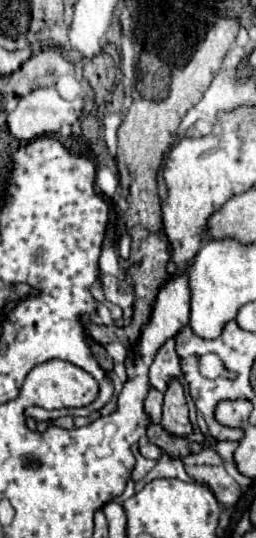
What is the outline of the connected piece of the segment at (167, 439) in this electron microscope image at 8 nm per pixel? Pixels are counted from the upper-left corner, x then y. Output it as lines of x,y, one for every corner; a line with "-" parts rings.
153,424
147,428
147,438
149,442
157,444
169,458
185,458
187,454
197,454
203,450
201,444
189,442
187,438
171,436
167,430
163,430
161,426
153,426

